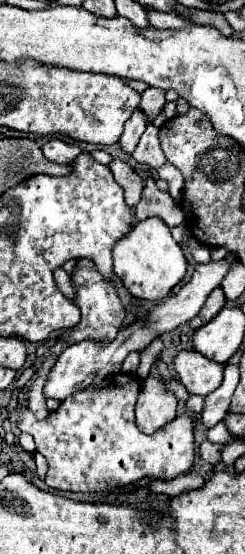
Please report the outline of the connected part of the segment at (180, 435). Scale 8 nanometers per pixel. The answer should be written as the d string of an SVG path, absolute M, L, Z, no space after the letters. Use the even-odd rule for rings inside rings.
M117 374L107 376L97 386L87 386L85 390L79 390L73 394L73 398L65 398L61 406L51 412L45 420L37 420L35 414L27 408L27 404L19 406L17 414L17 426L21 432L29 432L35 440L37 452L45 456L47 460L47 478L45 484L55 490L69 490L69 492L109 492L111 488L123 488L131 486L143 478L159 478L159 480L173 480L179 474L187 474L193 466L193 420L187 414L177 416L151 436L143 434L135 426L135 402L141 388L139 376L133 374Z

